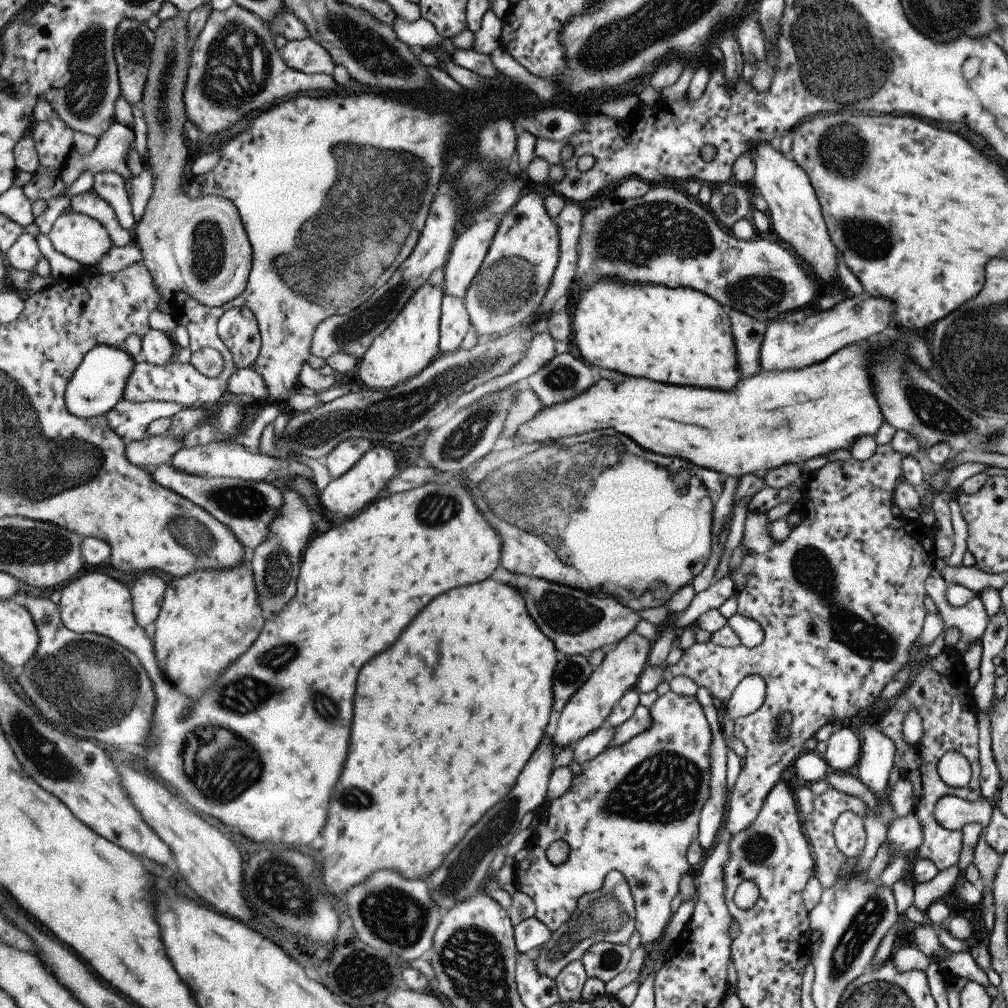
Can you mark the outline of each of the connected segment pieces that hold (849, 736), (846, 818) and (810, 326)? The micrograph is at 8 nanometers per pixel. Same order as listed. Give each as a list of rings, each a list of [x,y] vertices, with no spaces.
[[[837,728],[829,740],[827,750],[821,754],[821,758],[827,762],[827,766],[833,772],[849,772],[859,760],[861,742],[855,738],[855,734],[849,728]]]
[[[843,812],[835,822],[833,838],[835,838],[837,848],[849,860],[857,858],[861,854],[861,850],[865,848],[865,842],[867,842],[867,834],[865,834],[865,828],[863,828],[863,818],[853,814],[853,812]]]
[[[849,294],[843,302],[839,302],[831,310],[809,316],[799,324],[789,324],[781,320],[769,322],[763,344],[761,344],[761,368],[763,370],[787,370],[787,368],[803,368],[803,366],[821,362],[829,354],[843,350],[845,346],[863,344],[869,338],[889,332],[891,316],[895,316],[895,310],[889,300],[883,300],[879,296],[871,298],[867,294],[861,294],[861,296]]]

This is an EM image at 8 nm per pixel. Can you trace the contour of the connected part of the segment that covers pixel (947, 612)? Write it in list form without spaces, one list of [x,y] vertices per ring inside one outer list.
[[[935,570],[929,572],[929,576],[925,580],[925,592],[933,600],[933,604],[937,606],[937,610],[943,618],[943,632],[949,628],[959,628],[961,638],[955,644],[953,654],[955,652],[963,654],[969,648],[969,644],[973,644],[975,640],[981,640],[981,636],[989,624],[989,614],[985,612],[979,596],[973,596],[961,608],[949,606],[945,600],[945,590],[947,590],[947,582],[941,578],[941,574]]]

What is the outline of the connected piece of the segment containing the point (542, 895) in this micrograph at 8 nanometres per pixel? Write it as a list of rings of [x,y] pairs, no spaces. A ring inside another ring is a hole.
[[[667,692],[655,700],[649,714],[649,730],[621,746],[603,750],[591,758],[591,762],[585,762],[579,774],[571,778],[565,794],[549,800],[547,808],[543,808],[543,818],[535,828],[531,846],[527,848],[529,858],[519,862],[517,878],[521,892],[527,892],[537,902],[537,918],[545,922],[551,932],[557,932],[571,918],[581,896],[599,892],[605,876],[613,870],[621,872],[631,888],[631,896],[635,900],[635,930],[641,936],[641,944],[653,946],[659,942],[671,922],[671,900],[679,892],[681,876],[685,876],[691,868],[685,860],[685,850],[691,840],[697,840],[699,814],[709,798],[711,730],[695,696]],[[555,840],[563,840],[569,848],[567,860],[557,866],[549,864],[545,858],[547,846]]]

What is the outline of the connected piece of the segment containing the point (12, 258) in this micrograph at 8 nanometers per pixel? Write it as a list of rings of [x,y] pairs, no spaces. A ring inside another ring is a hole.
[[[23,234],[15,246],[5,254],[9,268],[33,274],[35,268],[39,266],[39,262],[43,260],[43,252],[39,246],[39,240],[33,238],[31,234]]]

